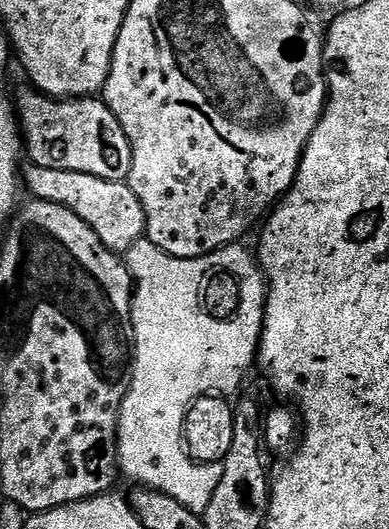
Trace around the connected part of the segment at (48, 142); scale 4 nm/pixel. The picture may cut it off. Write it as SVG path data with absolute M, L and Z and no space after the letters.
M27 88L16 98L16 113L20 123L20 133L24 139L24 150L29 161L35 166L60 168L68 172L88 172L88 176L100 176L100 180L109 182L126 182L130 177L132 148L120 120L108 107L105 101L97 97L67 98L59 100L43 94L33 88Z

